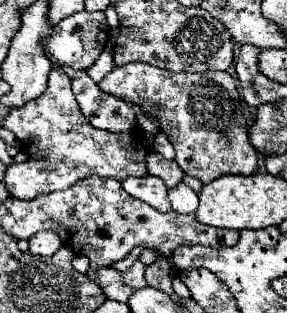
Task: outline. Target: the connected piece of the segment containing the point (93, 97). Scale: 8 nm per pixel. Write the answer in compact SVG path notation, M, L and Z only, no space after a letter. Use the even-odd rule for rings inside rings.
M63 66L61 68L73 82L73 94L87 116L87 120L95 128L103 128L109 132L133 132L137 130L135 112L113 94L103 92L85 70L73 70Z

